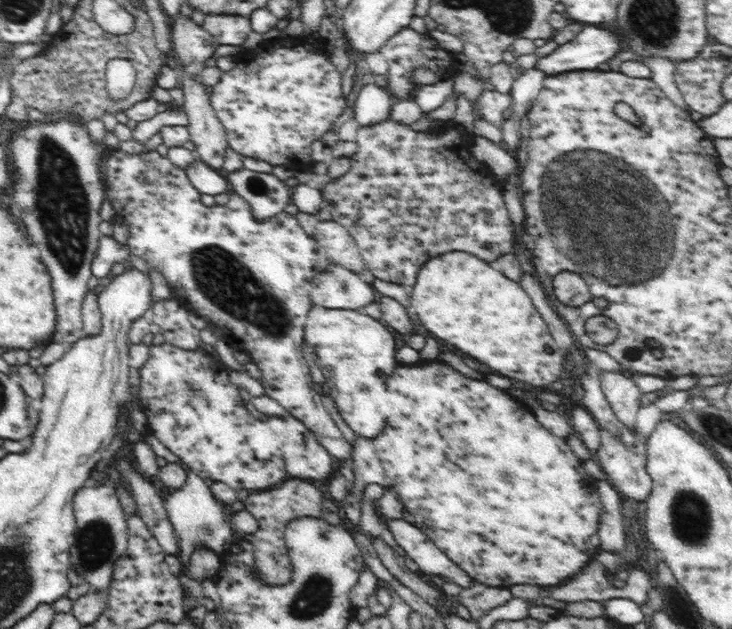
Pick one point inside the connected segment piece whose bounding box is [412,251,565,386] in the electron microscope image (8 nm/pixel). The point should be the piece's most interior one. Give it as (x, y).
(460, 298)

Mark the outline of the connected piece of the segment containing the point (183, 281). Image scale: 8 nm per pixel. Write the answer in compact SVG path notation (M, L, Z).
M156 149L150 151L144 150L142 153L138 154L126 154L126 152L120 150L112 150L107 158L104 183L108 186L108 190L106 190L106 200L111 202L115 212L115 221L119 220L128 226L129 236L126 245L128 245L131 254L144 259L149 268L159 272L171 286L174 297L190 312L213 323L223 336L223 339L229 342L234 350L242 351L251 358L252 363L260 370L259 380L262 382L267 396L274 398L274 400L284 407L284 409L288 410L288 413L290 413L292 417L304 423L313 432L313 435L317 438L319 443L334 456L334 458L338 458L343 464L351 465L353 444L350 444L344 438L342 431L338 428L338 425L334 422L334 419L330 416L326 407L324 407L324 403L322 403L323 394L319 392L319 387L312 381L310 369L301 351L301 345L304 341L304 322L306 322L306 316L308 316L310 308L312 308L312 299L308 296L308 290L313 288L314 276L320 271L324 271L330 264L330 260L325 250L317 243L317 240L312 236L308 236L304 230L302 230L298 219L294 215L290 215L283 210L276 214L276 216L270 216L270 218L257 218L253 213L251 204L244 197L238 196L236 193L232 193L229 196L228 202L224 205L217 204L211 207L204 205L200 201L201 193L192 186L186 171L174 165L168 157L161 156Z

